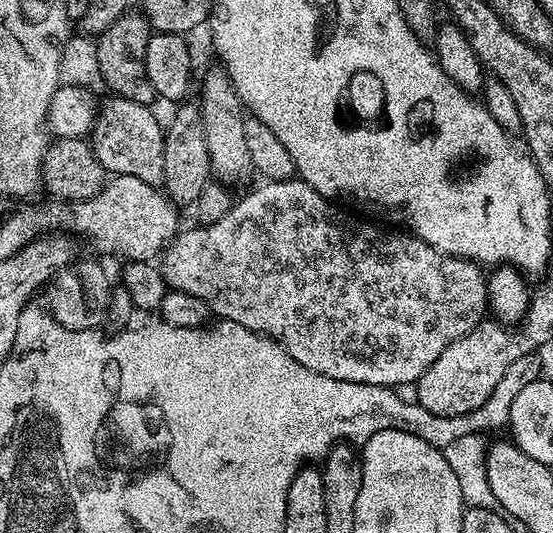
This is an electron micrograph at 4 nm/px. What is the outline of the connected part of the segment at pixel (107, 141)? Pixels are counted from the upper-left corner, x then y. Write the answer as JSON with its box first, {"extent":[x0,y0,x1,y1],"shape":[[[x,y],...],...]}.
{"extent":[91,96,165,187],"shape":[[[116,96],[100,107],[91,131],[91,145],[95,156],[110,175],[139,176],[143,184],[160,187],[164,183],[163,148],[165,130],[163,122],[153,115],[153,106],[135,104],[135,100],[123,100]]]}

